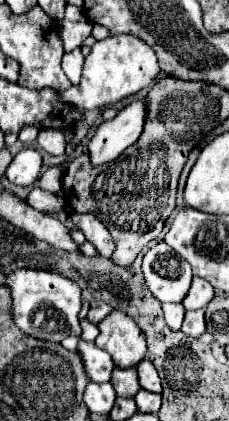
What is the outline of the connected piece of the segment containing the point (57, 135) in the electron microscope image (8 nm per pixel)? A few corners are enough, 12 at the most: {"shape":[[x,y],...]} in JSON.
{"shape":[[42,129],[38,145],[54,156],[64,154],[63,132]]}

